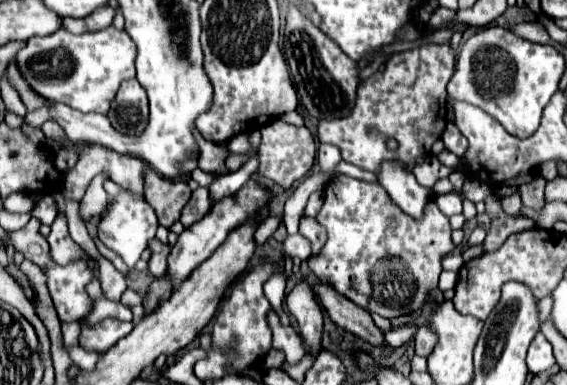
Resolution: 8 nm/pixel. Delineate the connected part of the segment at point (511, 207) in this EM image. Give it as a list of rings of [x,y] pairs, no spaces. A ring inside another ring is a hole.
[[[513,193],[511,197],[507,197],[507,199],[503,201],[503,211],[505,211],[507,215],[517,217],[519,209],[521,209],[521,197],[519,197],[519,193]]]

